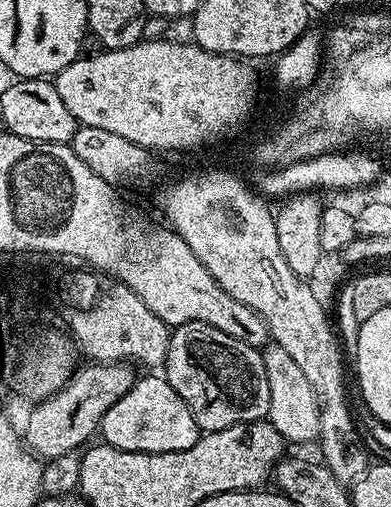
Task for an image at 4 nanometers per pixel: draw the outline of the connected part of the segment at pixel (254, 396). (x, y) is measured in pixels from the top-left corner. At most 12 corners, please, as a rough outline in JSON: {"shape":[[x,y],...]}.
{"shape":[[189,322],[164,377],[199,431],[269,415],[262,350]]}

